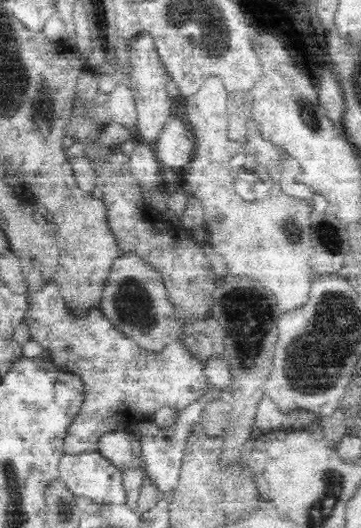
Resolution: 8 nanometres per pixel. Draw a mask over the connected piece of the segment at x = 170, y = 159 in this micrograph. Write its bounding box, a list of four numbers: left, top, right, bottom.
[155,118,195,172]

